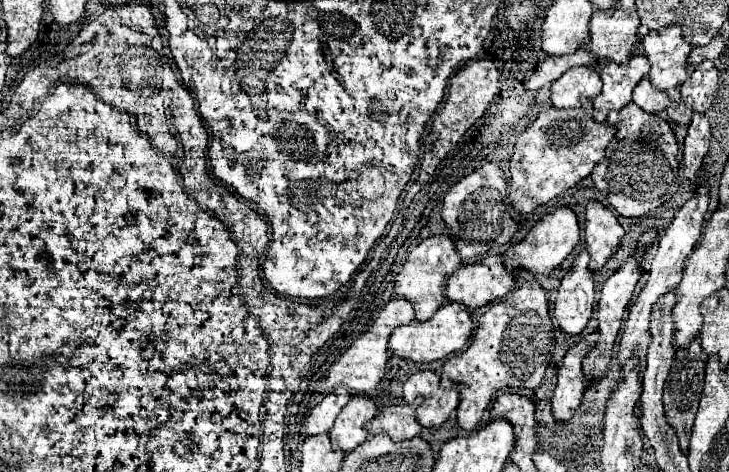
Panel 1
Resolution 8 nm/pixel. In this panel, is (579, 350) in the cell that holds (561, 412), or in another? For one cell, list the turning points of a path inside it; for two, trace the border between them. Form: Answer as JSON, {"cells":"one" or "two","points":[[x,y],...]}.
{"cells":"one","points":[[563,408],[574,394]]}

